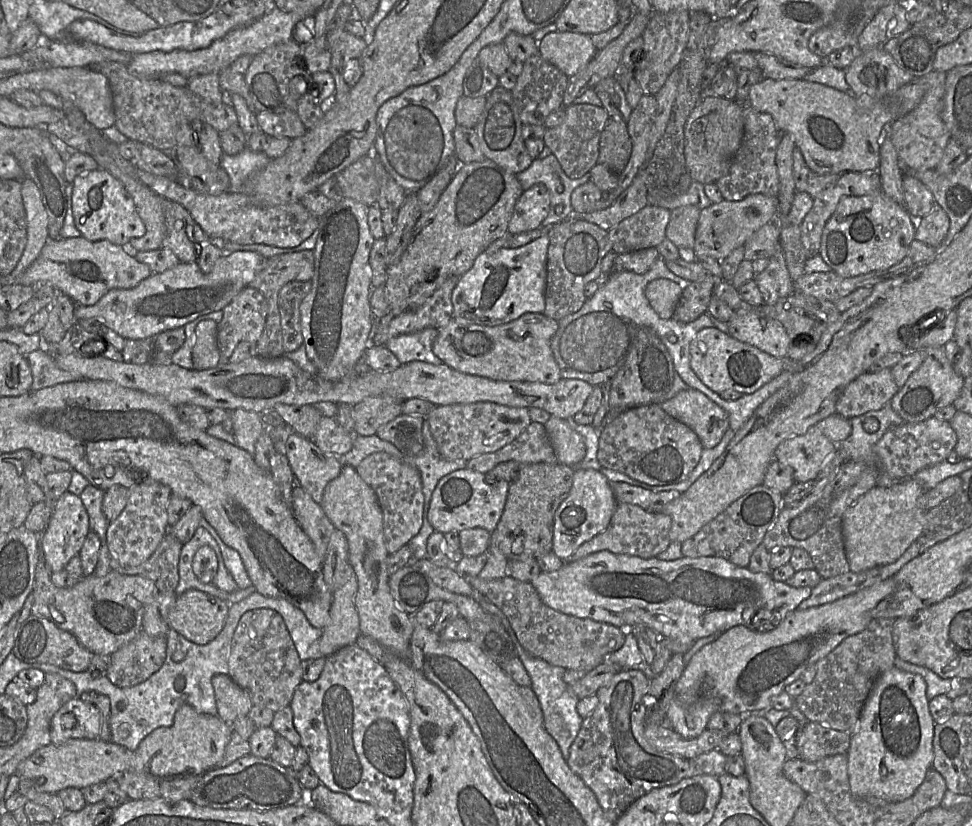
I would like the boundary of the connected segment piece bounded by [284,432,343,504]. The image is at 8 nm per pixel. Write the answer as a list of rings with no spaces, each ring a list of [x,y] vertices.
[[[295,432],[284,443],[286,455],[296,484],[308,492],[314,501],[321,503],[328,483],[339,476],[340,457],[322,451],[312,439]]]

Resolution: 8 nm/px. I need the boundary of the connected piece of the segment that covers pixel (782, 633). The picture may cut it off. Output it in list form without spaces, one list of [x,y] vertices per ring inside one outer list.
[[[893,577],[882,580],[874,585],[859,590],[853,594],[840,598],[836,601],[826,603],[819,606],[810,607],[808,609],[799,610],[796,609],[790,612],[785,619],[783,619],[779,625],[766,632],[758,632],[750,629],[744,625],[733,626],[725,632],[721,633],[716,640],[706,644],[699,651],[697,651],[689,662],[685,665],[684,671],[680,679],[678,680],[672,699],[668,705],[666,715],[665,715],[665,724],[669,728],[673,729],[676,733],[681,735],[684,738],[692,739],[699,736],[707,727],[707,723],[711,715],[715,712],[729,712],[740,715],[748,715],[751,713],[762,713],[765,710],[771,707],[772,699],[779,695],[784,688],[799,679],[802,673],[806,670],[807,667],[815,665],[820,659],[827,656],[832,650],[834,650],[845,638],[857,634],[863,631],[868,624],[873,620],[871,616],[871,610],[877,606],[877,604],[883,599],[889,597],[895,590],[895,581]]]

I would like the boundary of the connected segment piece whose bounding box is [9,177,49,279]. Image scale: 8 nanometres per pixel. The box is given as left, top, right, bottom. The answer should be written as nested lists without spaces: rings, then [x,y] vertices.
[[[29,178],[21,180],[21,191],[27,220],[27,243],[20,261],[9,275],[19,277],[40,255],[49,240],[48,214],[36,184]]]

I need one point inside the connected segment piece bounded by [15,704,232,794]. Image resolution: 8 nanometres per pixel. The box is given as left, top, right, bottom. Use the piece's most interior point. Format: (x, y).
(196, 743)

